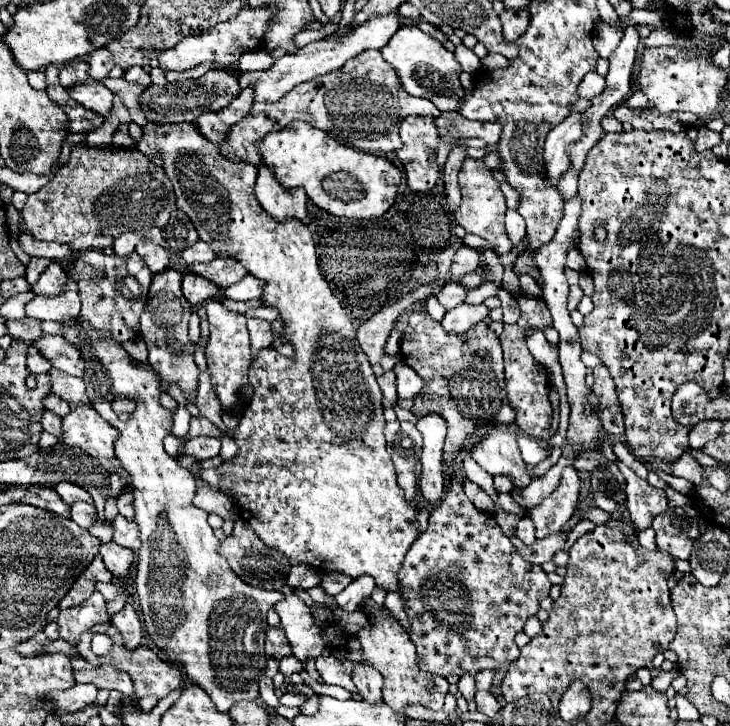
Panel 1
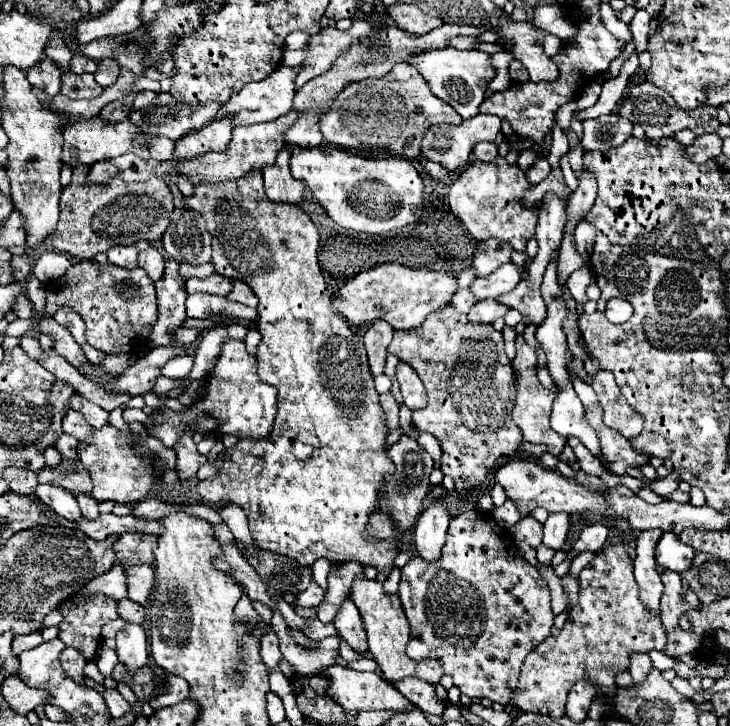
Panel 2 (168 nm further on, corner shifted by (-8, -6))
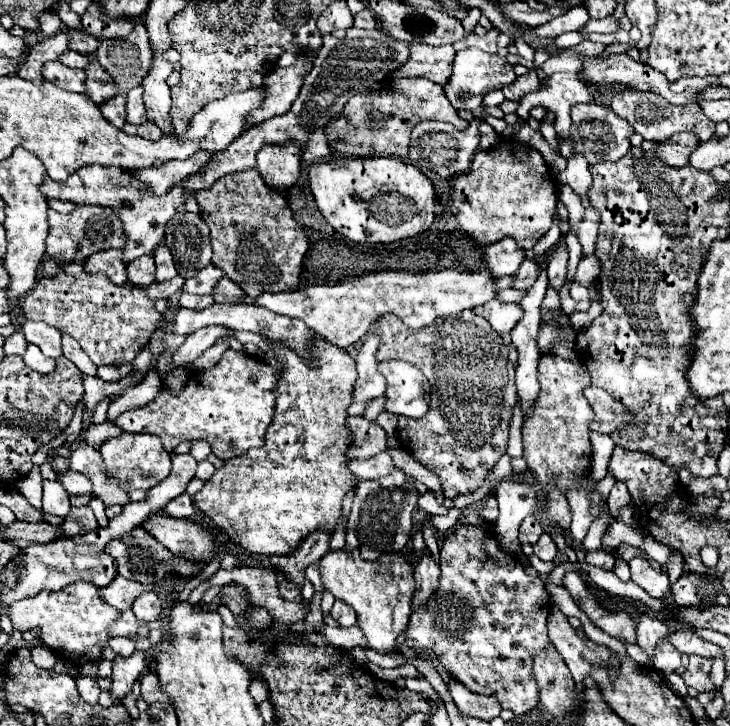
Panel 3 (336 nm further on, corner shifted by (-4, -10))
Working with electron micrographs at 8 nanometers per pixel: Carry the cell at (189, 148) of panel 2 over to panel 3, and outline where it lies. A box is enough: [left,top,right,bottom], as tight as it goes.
[132,152,212,194]

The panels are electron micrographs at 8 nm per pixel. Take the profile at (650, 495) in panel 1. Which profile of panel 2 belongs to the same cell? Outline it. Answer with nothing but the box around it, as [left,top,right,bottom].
[634,528,664,616]

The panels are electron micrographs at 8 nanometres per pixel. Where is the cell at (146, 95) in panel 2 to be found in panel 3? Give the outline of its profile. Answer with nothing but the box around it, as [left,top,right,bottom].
[127,86,146,124]

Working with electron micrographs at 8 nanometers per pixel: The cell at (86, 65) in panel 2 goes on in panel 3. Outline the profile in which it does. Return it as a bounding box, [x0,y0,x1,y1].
[60,50,90,70]

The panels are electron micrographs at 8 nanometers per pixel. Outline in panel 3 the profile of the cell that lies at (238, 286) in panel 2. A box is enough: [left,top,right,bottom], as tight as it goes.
[214,278,244,304]

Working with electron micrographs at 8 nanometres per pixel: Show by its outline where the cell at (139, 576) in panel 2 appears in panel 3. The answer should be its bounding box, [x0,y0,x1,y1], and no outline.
[132,590,162,622]

